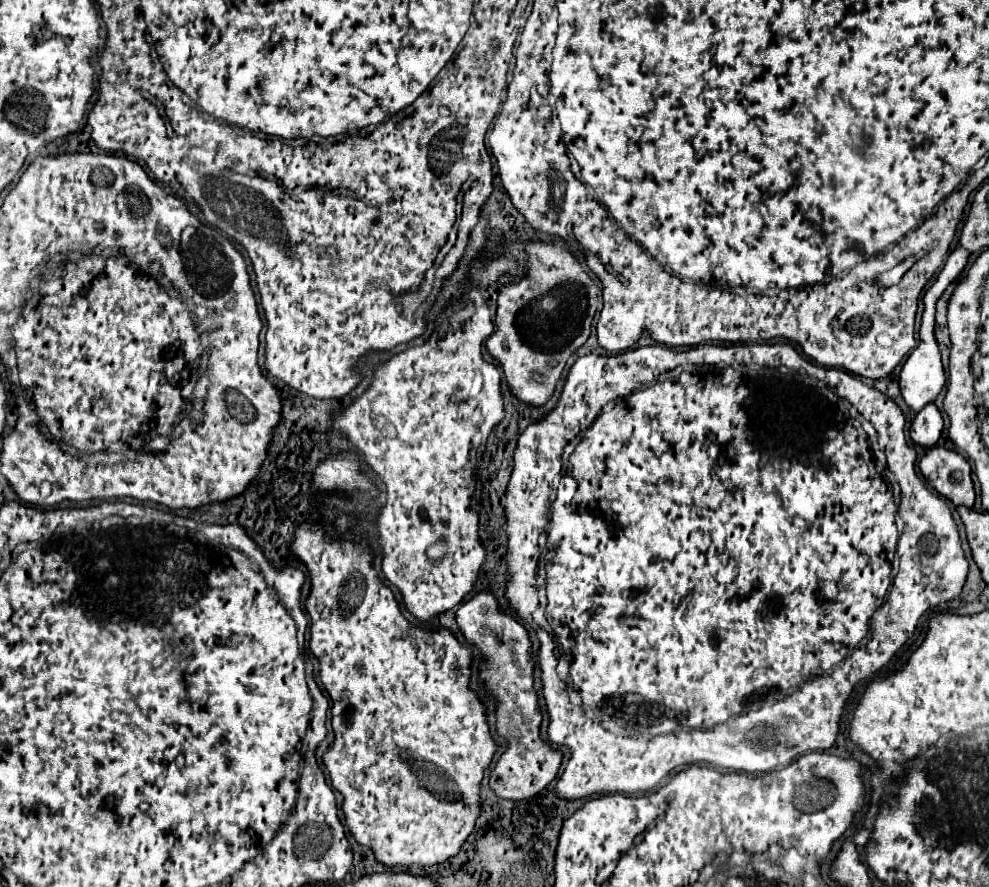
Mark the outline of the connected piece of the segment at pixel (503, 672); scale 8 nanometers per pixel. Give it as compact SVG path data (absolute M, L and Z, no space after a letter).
M482 592L464 602L456 612L456 622L462 636L480 650L480 686L496 702L496 734L506 740L506 752L490 772L490 788L506 800L524 800L540 794L558 774L562 752L542 742L538 728L542 722L538 698L532 688L534 664L530 660L530 638L526 628L506 616L492 594Z

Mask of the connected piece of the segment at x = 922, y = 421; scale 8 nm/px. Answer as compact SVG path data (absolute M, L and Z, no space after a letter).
M926 404L912 420L910 438L914 444L932 448L942 436L942 428L944 428L944 420L940 410L934 404Z

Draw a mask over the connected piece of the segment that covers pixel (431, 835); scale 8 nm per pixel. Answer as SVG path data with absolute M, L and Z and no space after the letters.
M316 512L312 520L302 524L296 530L296 536L290 544L292 556L302 560L312 576L312 592L306 602L306 610L312 620L312 636L310 636L310 652L320 662L320 680L324 688L328 690L332 698L332 728L334 728L334 744L324 754L324 766L330 772L332 786L344 796L342 810L346 816L346 824L352 832L352 836L372 848L374 856L386 864L386 866L404 866L404 864L416 864L416 866L434 866L440 862L446 862L448 858L456 856L464 840L474 828L474 822L480 814L480 780L482 772L488 768L498 744L490 738L490 730L486 724L484 708L478 700L478 696L468 688L470 680L470 650L464 648L448 630L440 628L434 632L424 632L422 628L412 628L408 620L402 616L400 606L392 594L392 590L378 578L378 574L372 568L372 554L366 546L366 542L352 542L352 540L326 540L322 528L316 524Z

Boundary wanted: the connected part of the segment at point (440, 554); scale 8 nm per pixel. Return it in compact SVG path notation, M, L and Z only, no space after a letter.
M443 539L434 542L427 550L428 560L433 562L442 559L447 553L447 550L443 550L445 546L446 543Z

